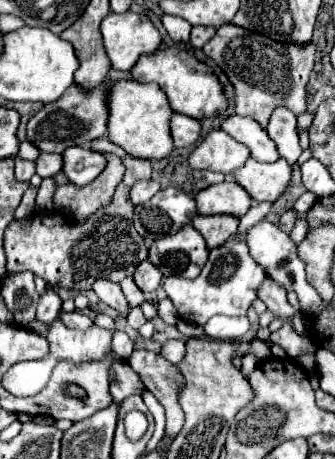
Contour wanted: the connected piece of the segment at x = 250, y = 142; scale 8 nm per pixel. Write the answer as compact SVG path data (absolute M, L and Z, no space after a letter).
M227 116L221 122L221 130L227 132L231 138L235 138L237 142L245 144L251 152L251 156L259 162L275 162L279 158L277 154L277 146L275 142L267 136L267 132L255 124L255 120L251 120L249 116Z

